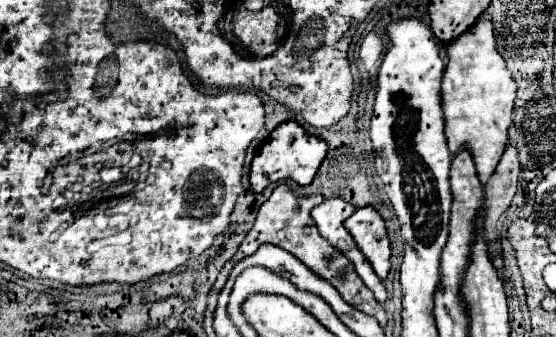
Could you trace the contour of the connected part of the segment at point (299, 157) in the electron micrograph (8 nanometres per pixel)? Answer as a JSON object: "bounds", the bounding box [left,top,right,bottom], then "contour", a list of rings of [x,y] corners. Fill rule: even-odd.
{"bounds":[251,119,327,193],"contour":[[[289,119],[285,123],[281,123],[271,135],[269,139],[263,143],[261,151],[255,155],[253,165],[251,165],[251,189],[255,193],[261,193],[267,185],[277,183],[281,179],[293,179],[299,185],[309,185],[319,169],[319,165],[323,163],[325,155],[327,155],[327,143],[311,133],[307,133],[295,119]]]}

